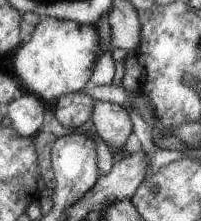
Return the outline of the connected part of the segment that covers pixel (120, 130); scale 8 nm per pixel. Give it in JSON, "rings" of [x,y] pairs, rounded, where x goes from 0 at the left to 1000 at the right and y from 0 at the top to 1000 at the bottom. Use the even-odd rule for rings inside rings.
{"rings":[[[473,457],[453,543],[473,597],[527,643],[562,706],[582,683],[622,692],[622,643],[662,597],[662,566],[617,480],[542,457]]]}

